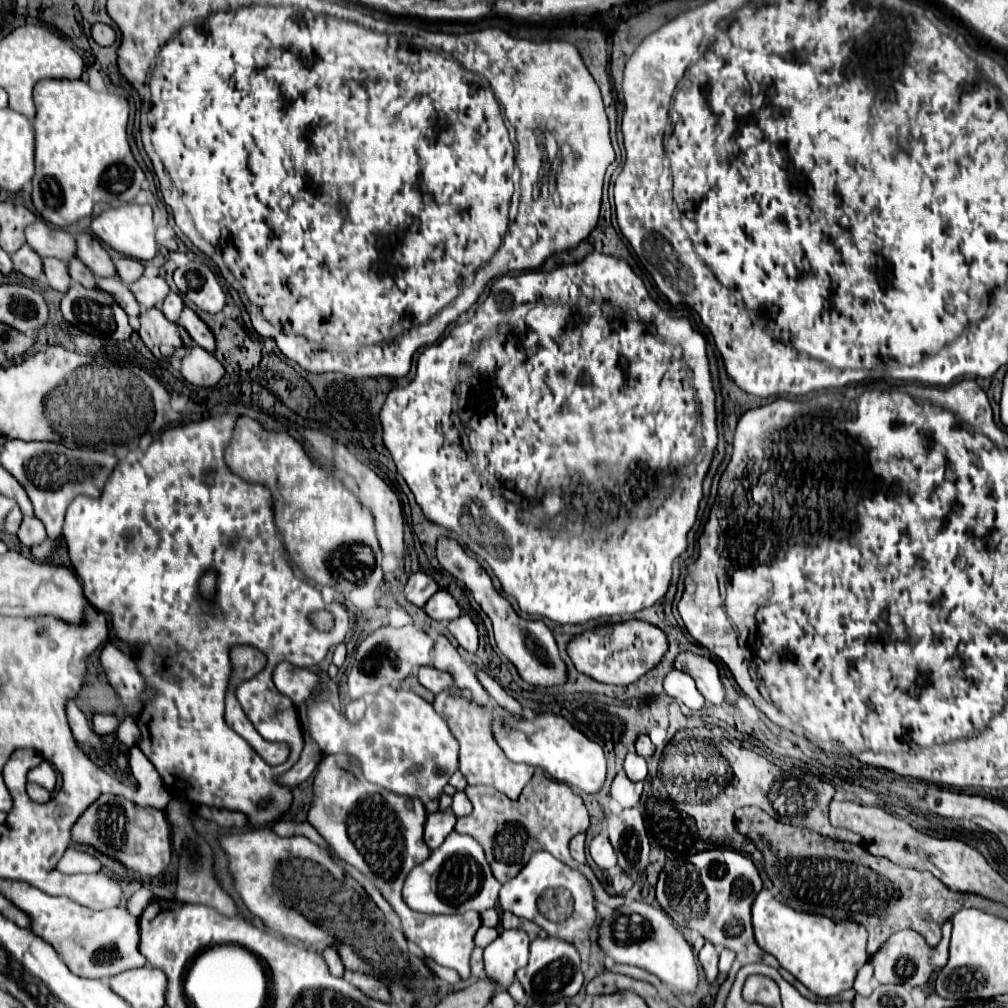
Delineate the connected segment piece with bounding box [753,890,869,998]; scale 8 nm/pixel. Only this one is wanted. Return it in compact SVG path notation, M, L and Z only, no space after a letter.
M761 890L753 902L753 930L757 944L773 954L787 972L819 998L837 996L839 992L849 990L859 968L869 960L865 952L867 930L863 924L795 912L775 900L769 890Z

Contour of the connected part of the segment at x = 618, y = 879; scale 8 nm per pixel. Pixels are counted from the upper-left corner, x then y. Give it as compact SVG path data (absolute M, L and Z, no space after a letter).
M619 872L619 874L615 874L613 876L613 888L615 888L615 892L617 894L623 894L623 892L627 892L629 888L633 886L633 876L627 876L627 872Z

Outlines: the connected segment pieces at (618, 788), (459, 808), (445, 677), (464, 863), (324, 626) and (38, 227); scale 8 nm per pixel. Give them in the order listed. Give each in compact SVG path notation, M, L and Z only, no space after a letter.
M621 770L611 784L611 796L623 806L623 808L633 808L639 804L643 790L643 782L633 782L627 778L627 774Z
M457 792L457 794L453 796L453 806L451 806L451 810L453 810L455 816L467 816L467 814L473 810L471 800L467 798L465 792Z
M423 666L419 668L419 682L433 694L439 694L453 686L453 676L449 672L439 672L433 666Z
M453 830L425 862L409 872L403 890L405 904L409 904L411 910L425 914L463 914L467 910L483 912L493 908L497 904L501 884L495 880L481 844L473 836Z
M322 610L313 613L309 618L311 622L313 622L313 625L320 630L327 630L329 627L333 626L333 616L332 614L327 613L327 611Z
M37 220L25 230L27 244L41 258L59 258L63 262L73 260L75 254L75 236L63 228L57 228L45 220Z

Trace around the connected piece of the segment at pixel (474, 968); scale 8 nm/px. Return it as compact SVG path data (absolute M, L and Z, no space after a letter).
M475 948L471 954L471 974L483 976L483 948Z

